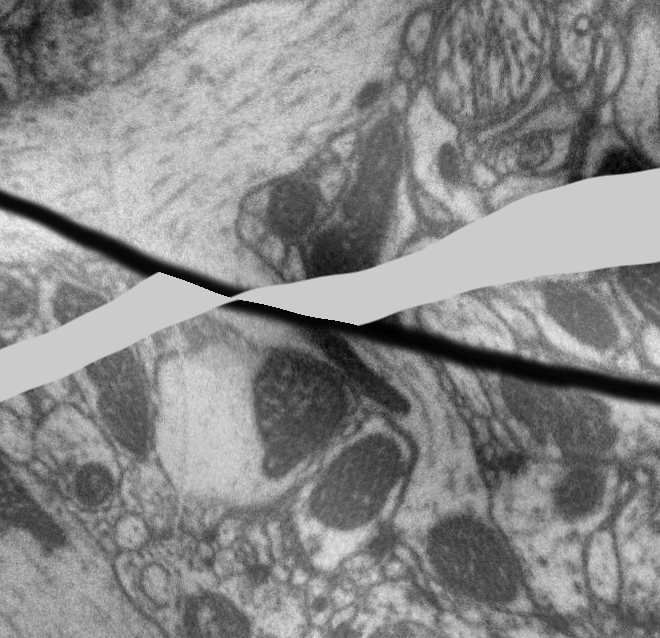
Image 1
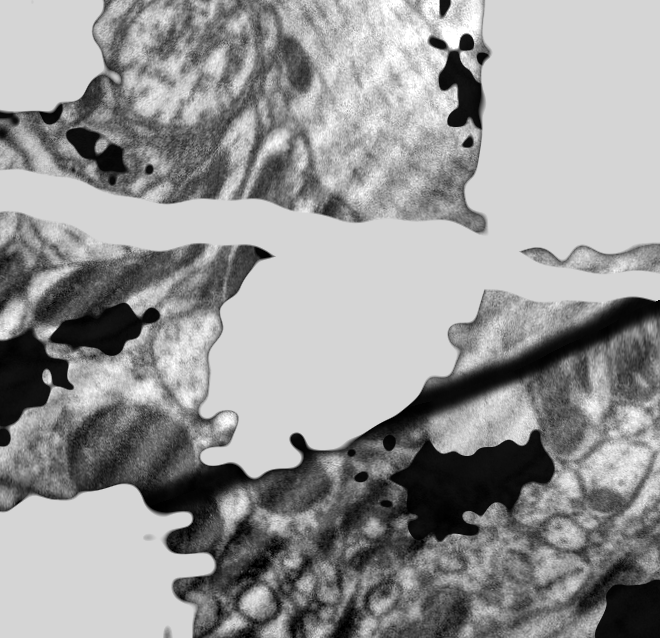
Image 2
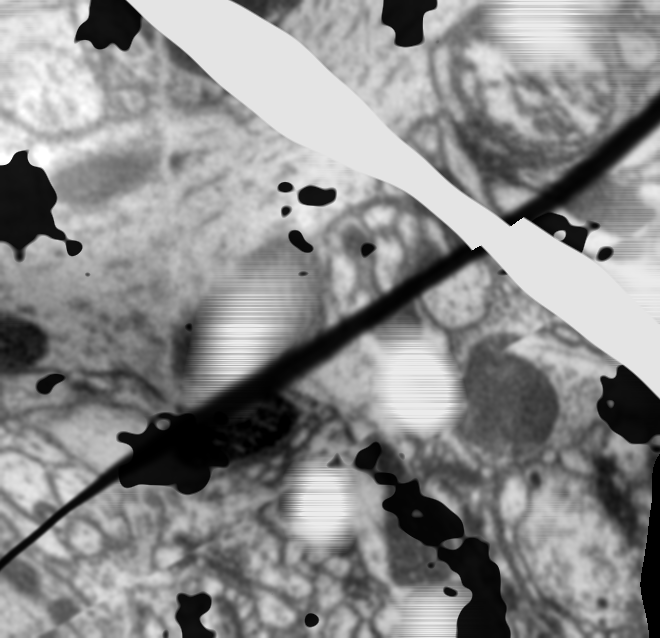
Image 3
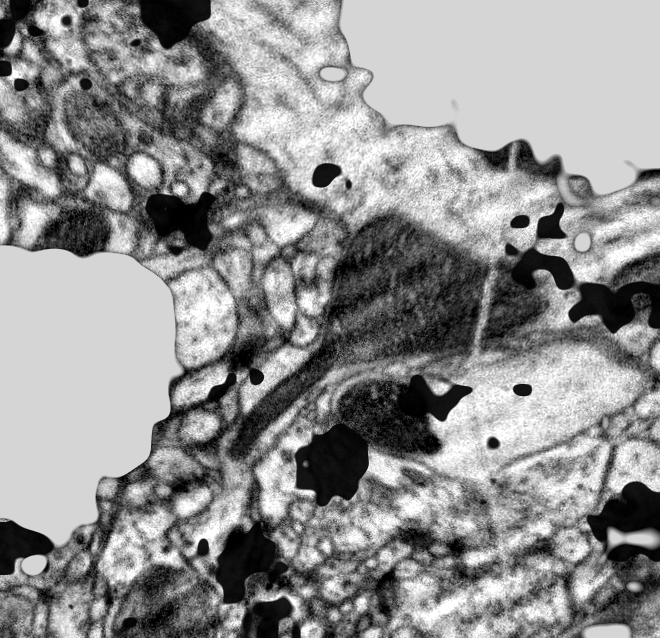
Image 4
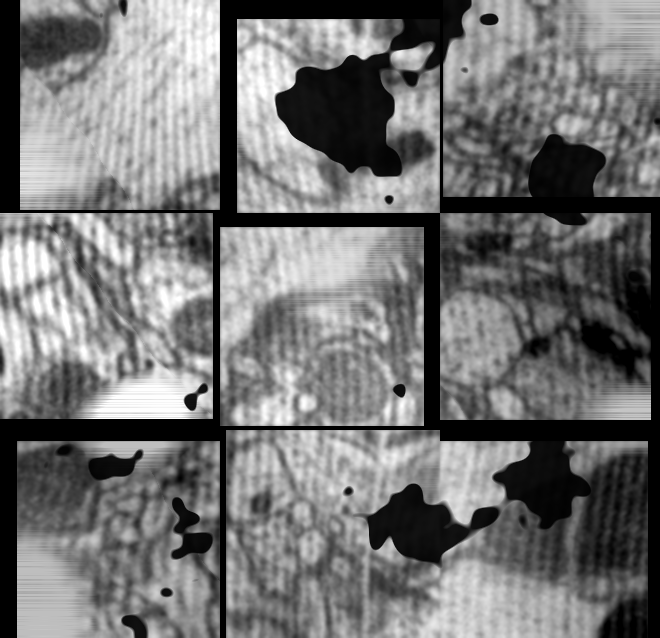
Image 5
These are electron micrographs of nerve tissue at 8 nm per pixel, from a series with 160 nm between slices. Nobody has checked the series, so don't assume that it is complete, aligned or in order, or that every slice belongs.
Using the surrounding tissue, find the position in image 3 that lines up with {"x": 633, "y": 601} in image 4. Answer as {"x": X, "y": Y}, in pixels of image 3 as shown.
{"x": 27, "y": 591}

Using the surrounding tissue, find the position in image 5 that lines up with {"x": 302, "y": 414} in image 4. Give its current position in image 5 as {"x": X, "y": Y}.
{"x": 122, "y": 592}

